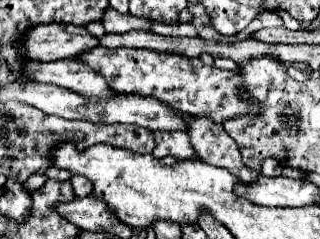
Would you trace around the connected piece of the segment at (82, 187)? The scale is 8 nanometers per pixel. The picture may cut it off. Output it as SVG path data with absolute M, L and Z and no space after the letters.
M82 175L72 177L72 187L74 187L76 197L88 197L92 193L92 183L88 179L84 179Z

